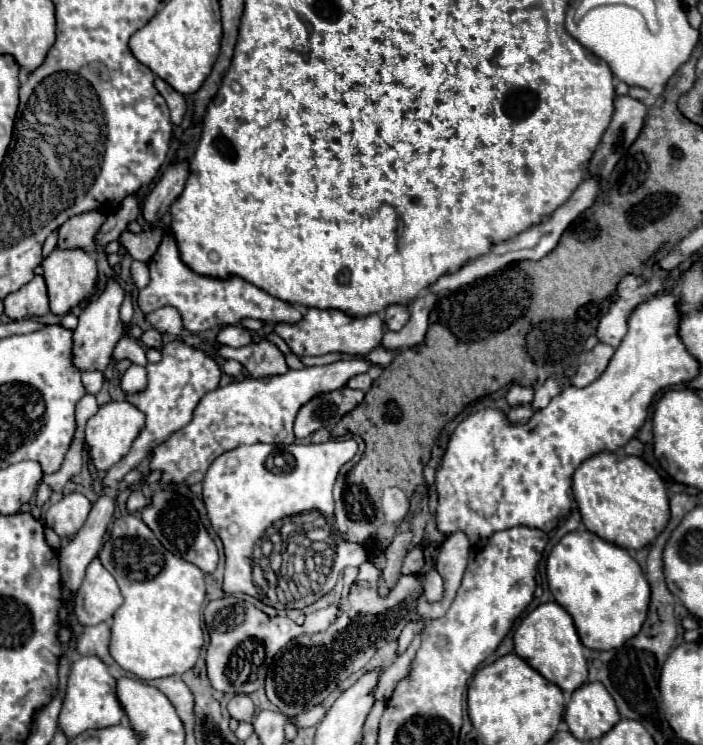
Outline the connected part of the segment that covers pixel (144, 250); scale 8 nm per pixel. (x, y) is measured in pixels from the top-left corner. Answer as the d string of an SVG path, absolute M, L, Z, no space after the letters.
M151 227L151 229L145 229L141 233L123 231L119 241L129 251L129 255L133 259L147 263L151 259L151 255L157 251L161 237L163 237L163 231L159 227Z

